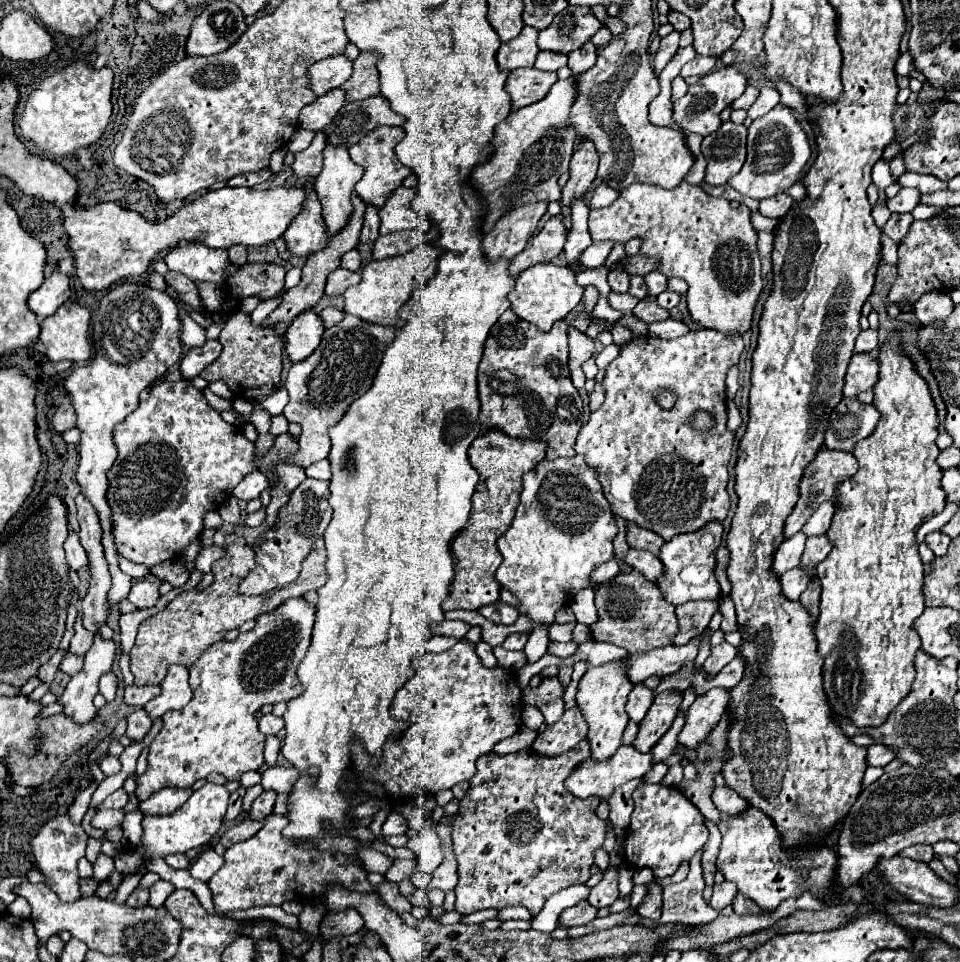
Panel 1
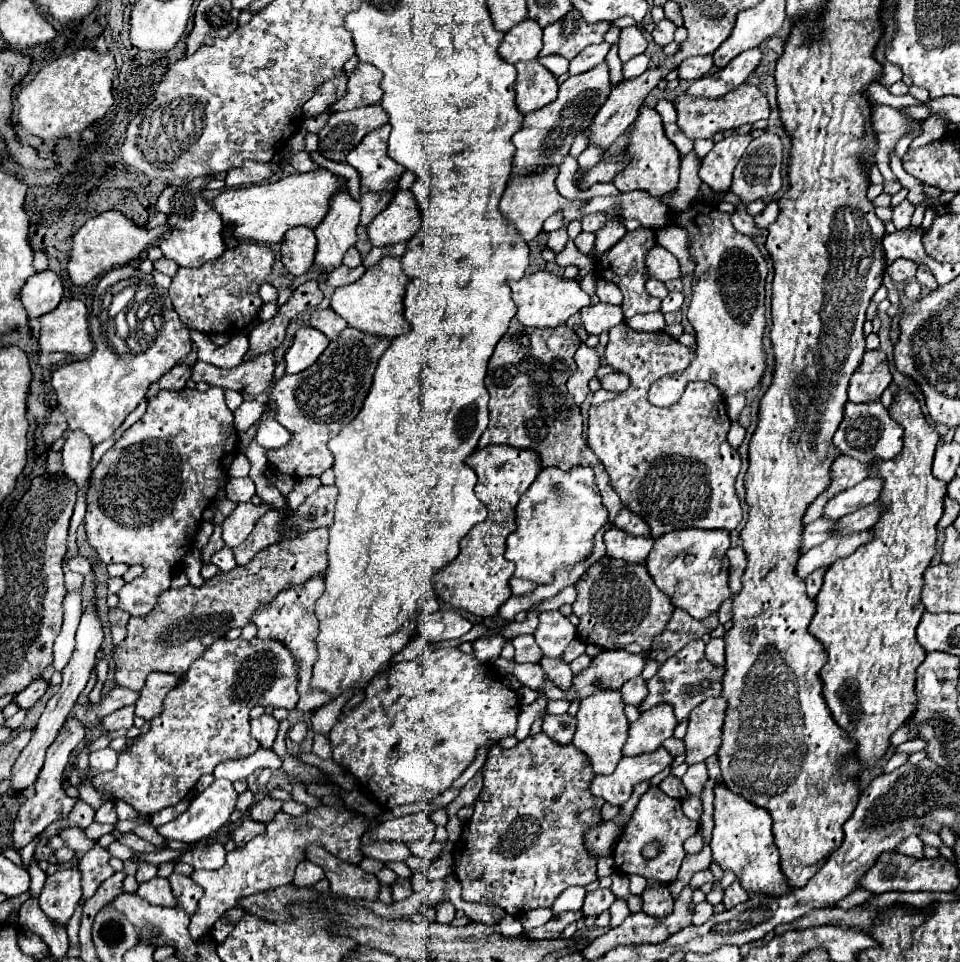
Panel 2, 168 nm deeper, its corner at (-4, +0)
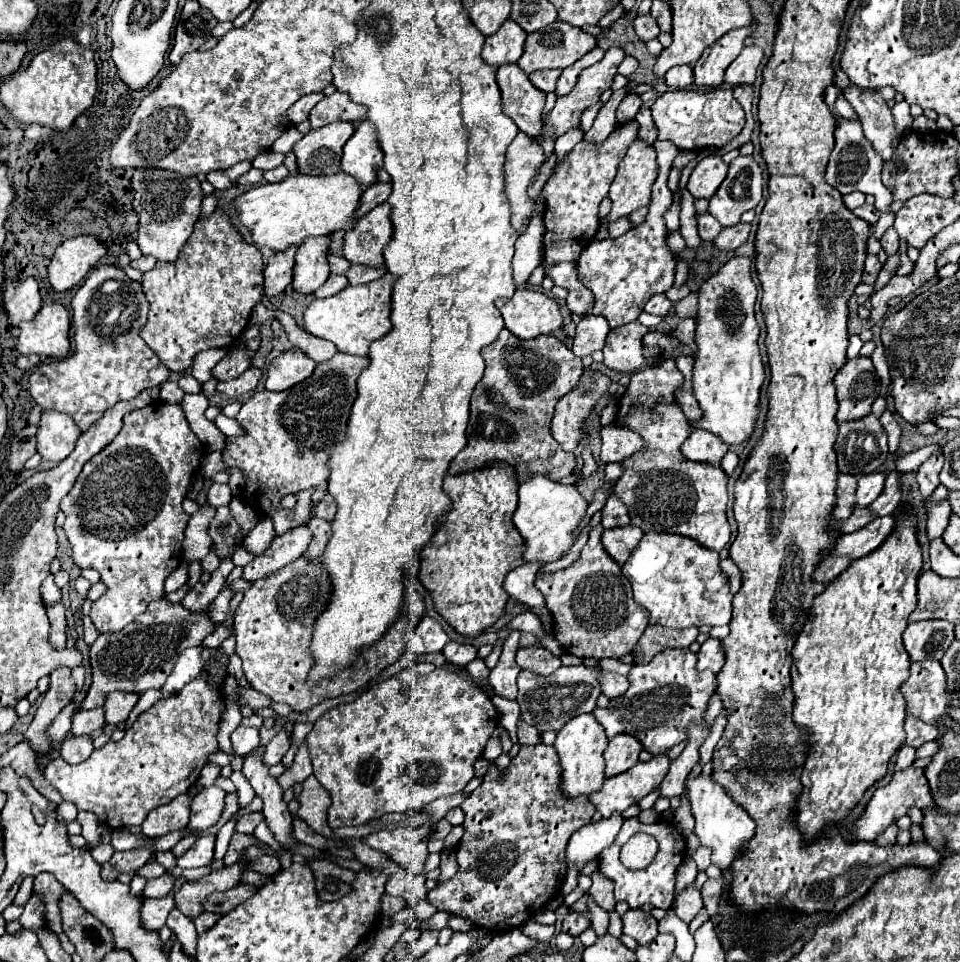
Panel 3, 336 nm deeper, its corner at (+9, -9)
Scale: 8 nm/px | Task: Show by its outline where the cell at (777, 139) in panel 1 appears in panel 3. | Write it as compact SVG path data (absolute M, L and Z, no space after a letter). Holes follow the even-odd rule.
M740 155L730 163L730 171L724 183L718 187L714 197L708 201L708 213L716 217L722 223L722 227L730 227L740 221L744 212L754 209L760 203L760 199L762 199L762 171L752 157Z

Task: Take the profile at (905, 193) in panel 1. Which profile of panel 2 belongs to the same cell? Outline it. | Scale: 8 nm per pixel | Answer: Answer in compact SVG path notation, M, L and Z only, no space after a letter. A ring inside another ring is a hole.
M905 200L893 208L893 224L897 230L907 228L907 224L911 224L911 216L913 216L913 204L907 204Z

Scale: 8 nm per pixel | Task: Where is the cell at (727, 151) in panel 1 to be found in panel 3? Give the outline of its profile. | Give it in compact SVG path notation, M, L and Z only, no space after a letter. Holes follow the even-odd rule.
M708 155L708 157L700 159L698 165L692 169L690 181L688 181L688 191L696 199L698 197L710 199L716 193L716 189L720 187L720 183L724 181L726 173L728 173L728 165L722 161L722 157Z

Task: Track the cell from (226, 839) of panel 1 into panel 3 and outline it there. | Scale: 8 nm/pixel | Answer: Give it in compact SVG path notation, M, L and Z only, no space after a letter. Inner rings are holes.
M234 833L230 839L230 845L228 845L228 853L224 857L224 865L234 865L248 847L260 847L260 841L254 835Z

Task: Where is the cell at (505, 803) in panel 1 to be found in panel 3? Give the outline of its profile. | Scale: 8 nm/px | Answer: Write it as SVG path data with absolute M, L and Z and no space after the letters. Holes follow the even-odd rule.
M538 743L522 745L506 771L500 771L496 765L490 765L482 785L474 789L470 797L462 803L462 811L466 813L466 833L456 849L458 873L448 881L438 883L428 893L428 903L440 911L468 917L476 927L488 931L506 931L512 927L520 927L536 911L544 909L552 897L560 893L560 885L566 877L566 843L572 833L576 833L582 825L590 823L596 809L588 801L588 797L568 799L562 795L560 763L554 753L554 747Z

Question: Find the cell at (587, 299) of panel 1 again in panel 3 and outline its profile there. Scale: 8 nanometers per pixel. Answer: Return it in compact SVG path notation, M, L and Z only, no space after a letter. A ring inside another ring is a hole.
M582 317L582 321L576 327L576 337L572 343L572 351L576 353L576 357L586 357L592 355L594 351L600 351L606 343L606 335L608 335L610 327L606 323L604 317Z

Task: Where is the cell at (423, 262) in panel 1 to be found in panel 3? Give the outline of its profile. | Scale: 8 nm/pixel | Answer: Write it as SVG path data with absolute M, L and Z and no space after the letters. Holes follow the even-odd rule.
M386 273L380 279L358 287L348 285L346 289L342 289L330 299L314 299L304 313L304 329L314 337L332 341L340 353L366 357L370 343L384 337L392 329L390 297L392 297L394 281L396 277Z

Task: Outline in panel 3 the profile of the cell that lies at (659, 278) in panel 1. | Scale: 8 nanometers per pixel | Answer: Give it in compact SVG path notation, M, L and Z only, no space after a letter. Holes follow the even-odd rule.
M690 292L688 296L680 300L676 304L676 314L680 318L691 317L696 319L697 317L697 305L698 305L698 294Z

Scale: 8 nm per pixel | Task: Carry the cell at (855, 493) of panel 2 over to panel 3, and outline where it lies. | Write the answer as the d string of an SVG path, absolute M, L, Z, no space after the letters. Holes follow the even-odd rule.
M876 471L876 473L870 473L870 475L862 475L860 481L858 481L858 491L856 491L856 497L858 497L858 507L868 507L884 489L884 479L886 479L886 473L884 471Z

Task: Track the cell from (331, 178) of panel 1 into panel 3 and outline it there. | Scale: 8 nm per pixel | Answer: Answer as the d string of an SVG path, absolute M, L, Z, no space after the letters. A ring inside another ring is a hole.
M310 237L310 239L306 239L298 247L298 251L296 251L296 265L294 265L294 281L292 281L292 287L298 293L312 295L328 279L328 275L330 275L328 261L326 261L328 245L330 245L330 237Z

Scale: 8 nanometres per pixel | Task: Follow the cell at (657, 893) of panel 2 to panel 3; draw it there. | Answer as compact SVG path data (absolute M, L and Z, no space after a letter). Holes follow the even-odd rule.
M628 909L622 915L622 933L636 939L638 945L648 945L658 935L658 921L642 909Z

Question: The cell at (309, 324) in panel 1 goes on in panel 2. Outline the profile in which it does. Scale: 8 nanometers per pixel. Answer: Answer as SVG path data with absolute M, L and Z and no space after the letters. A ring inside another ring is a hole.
M301 326L295 332L293 344L285 354L287 372L295 374L295 372L309 368L321 356L321 352L327 348L327 344L329 344L329 338L323 332L319 332L313 326Z

